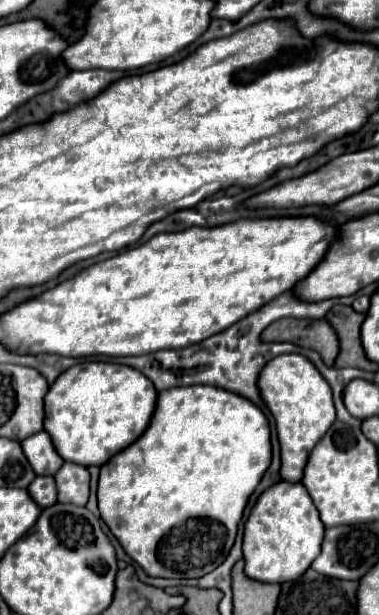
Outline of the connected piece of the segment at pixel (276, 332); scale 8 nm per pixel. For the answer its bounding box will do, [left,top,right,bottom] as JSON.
[263,319,339,365]

